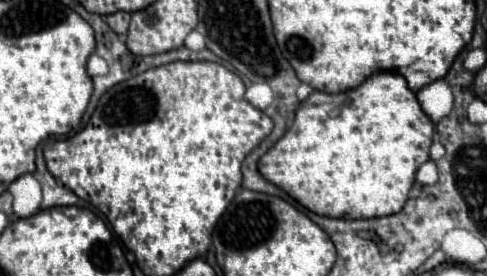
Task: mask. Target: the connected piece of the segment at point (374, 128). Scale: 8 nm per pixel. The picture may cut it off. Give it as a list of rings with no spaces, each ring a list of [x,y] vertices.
[[[373,73],[357,89],[329,95],[313,91],[297,109],[293,125],[259,159],[259,173],[281,187],[305,209],[339,219],[371,219],[399,213],[415,181],[415,171],[429,159],[433,141],[433,121],[421,111],[415,93],[399,73]]]

